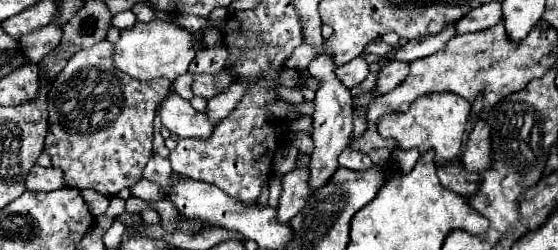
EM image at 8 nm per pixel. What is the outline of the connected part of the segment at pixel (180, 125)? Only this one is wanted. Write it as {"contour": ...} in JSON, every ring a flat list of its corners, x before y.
{"contour":[[171,93,165,101,159,105,161,123,177,137,197,137,197,139,209,139,213,135,215,125,207,119,205,113,199,113,191,107,191,103,177,93]]}

